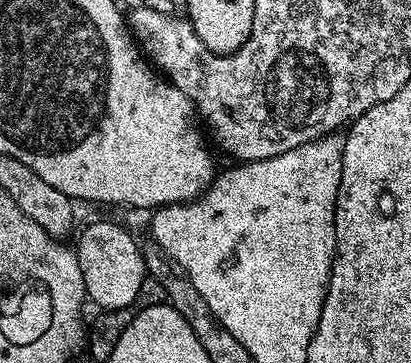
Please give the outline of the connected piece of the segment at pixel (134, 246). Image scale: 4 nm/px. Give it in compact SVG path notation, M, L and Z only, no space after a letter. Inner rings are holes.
M99 220L91 224L79 236L77 243L77 262L81 266L83 275L83 290L88 301L96 304L96 309L110 310L112 308L124 308L134 304L137 298L137 290L141 290L144 280L148 279L145 263L144 249L139 249L139 244L119 224L110 224L107 220Z

